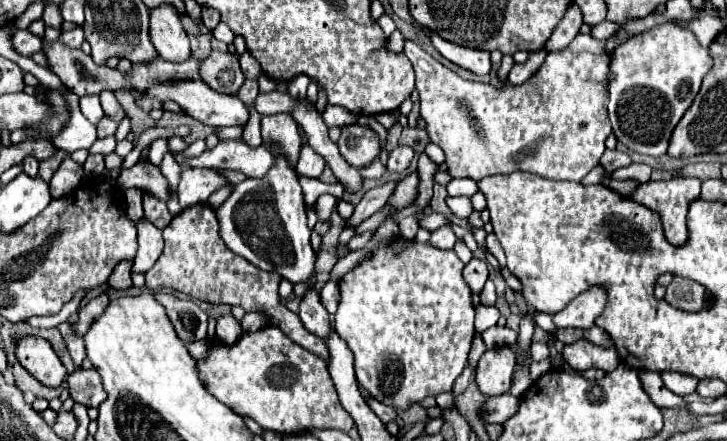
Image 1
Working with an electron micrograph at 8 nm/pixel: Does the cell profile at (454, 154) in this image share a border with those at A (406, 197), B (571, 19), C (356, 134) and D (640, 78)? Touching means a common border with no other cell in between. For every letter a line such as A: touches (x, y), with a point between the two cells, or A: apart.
A: apart
B: touches (565, 46)
C: apart
D: touches (607, 93)

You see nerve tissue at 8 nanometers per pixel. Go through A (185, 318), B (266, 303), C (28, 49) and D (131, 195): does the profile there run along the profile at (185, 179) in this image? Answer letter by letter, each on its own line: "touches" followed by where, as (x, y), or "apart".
A: apart
B: touches (194, 204)
C: apart
D: apart

